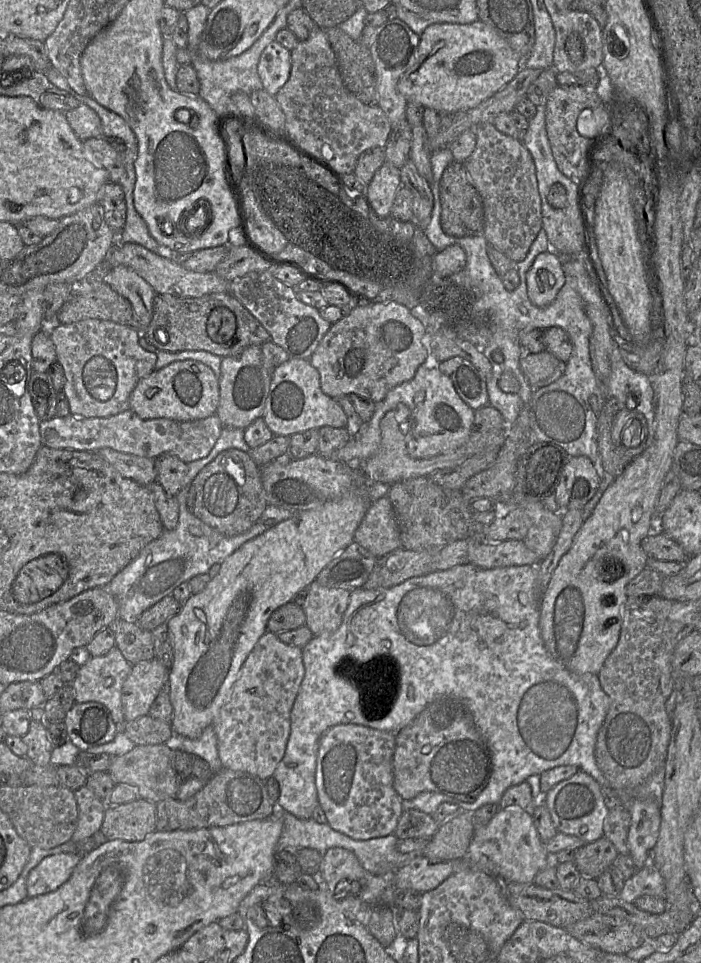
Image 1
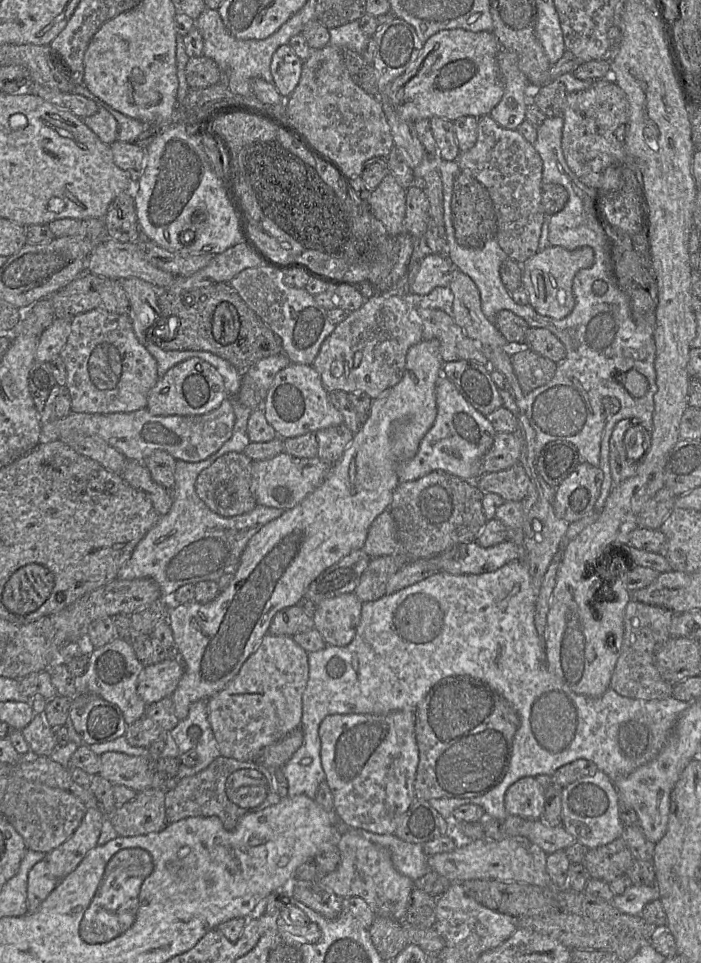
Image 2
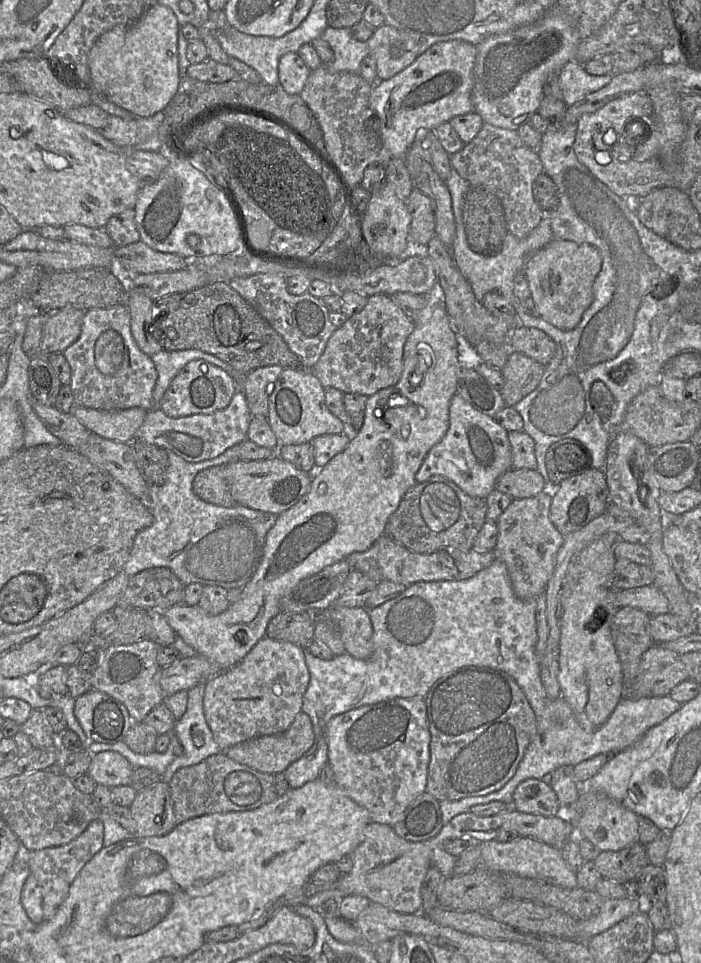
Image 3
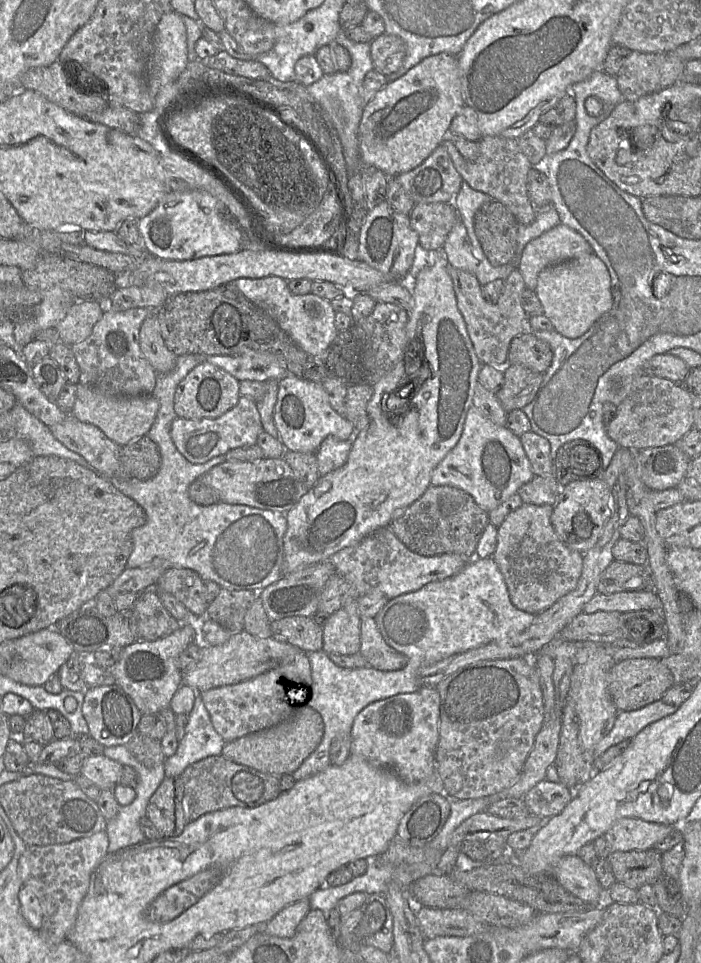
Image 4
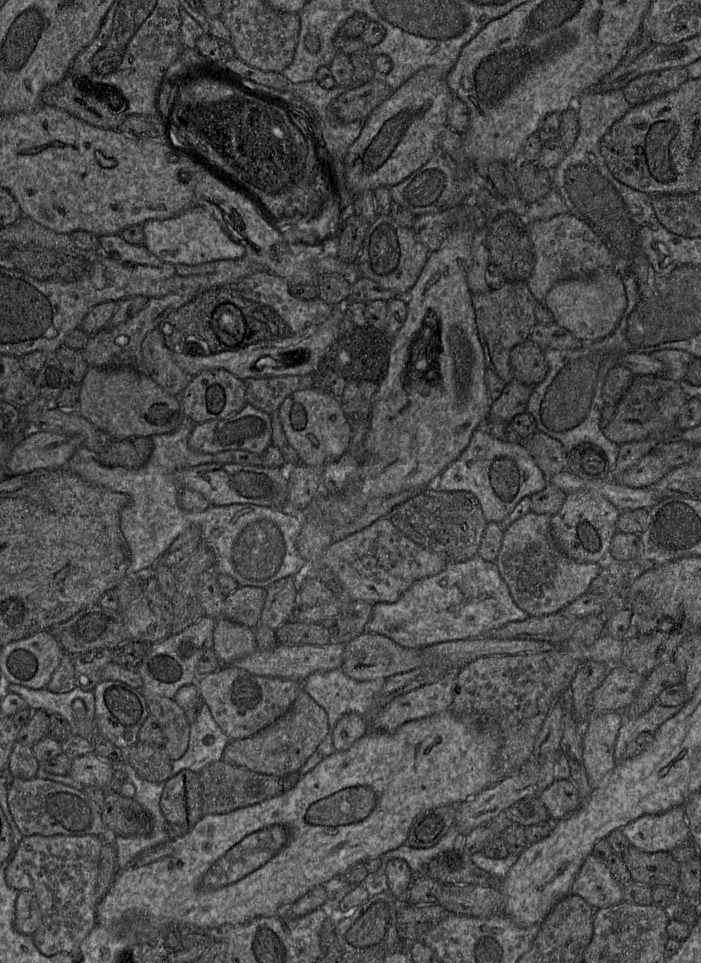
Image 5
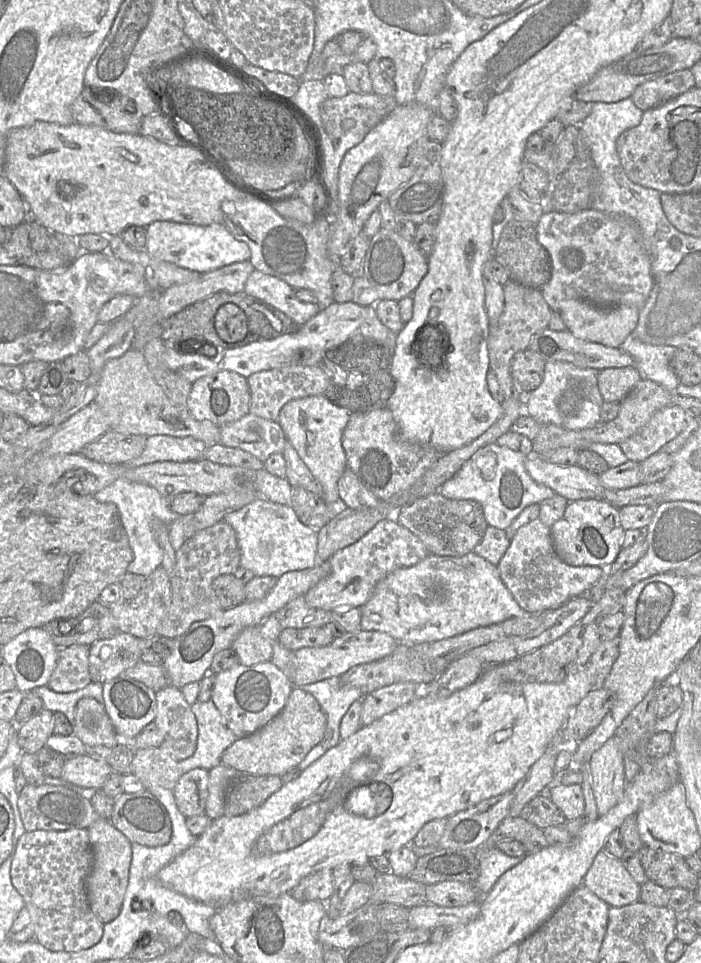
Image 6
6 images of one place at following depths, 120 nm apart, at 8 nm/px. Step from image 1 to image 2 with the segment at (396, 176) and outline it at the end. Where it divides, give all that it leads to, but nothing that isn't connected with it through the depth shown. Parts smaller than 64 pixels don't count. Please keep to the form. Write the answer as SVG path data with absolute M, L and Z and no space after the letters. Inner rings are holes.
M389 173L371 192L367 201L372 214L384 225L391 236L405 232L406 190Z

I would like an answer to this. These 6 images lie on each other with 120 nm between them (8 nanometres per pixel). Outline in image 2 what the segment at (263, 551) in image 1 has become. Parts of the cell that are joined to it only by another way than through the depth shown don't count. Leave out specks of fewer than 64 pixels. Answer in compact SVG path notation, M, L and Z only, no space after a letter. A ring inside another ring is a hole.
M437 339L422 340L411 346L406 356L402 380L373 400L368 419L354 433L341 458L331 466L323 483L301 503L285 510L277 519L263 526L247 543L239 565L229 585L211 602L202 604L195 600L173 603L167 620L177 646L177 658L182 661L184 673L172 697L174 713L179 721L189 713L191 704L208 701L223 690L238 674L244 662L268 633L272 619L278 611L298 605L308 586L324 570L339 562L352 551L362 549L368 530L375 518L389 506L393 492L400 483L397 475L399 463L412 459L421 440L433 426L437 416L436 382L444 365ZM406 419L397 439L393 438L392 423Z

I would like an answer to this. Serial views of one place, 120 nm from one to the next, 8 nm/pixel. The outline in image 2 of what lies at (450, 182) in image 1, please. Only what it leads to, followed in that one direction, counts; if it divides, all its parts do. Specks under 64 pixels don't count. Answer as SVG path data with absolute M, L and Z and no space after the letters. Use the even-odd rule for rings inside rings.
M460 171L453 184L452 215L457 242L467 248L482 248L494 239L497 232L497 217L493 201L487 189L470 173Z

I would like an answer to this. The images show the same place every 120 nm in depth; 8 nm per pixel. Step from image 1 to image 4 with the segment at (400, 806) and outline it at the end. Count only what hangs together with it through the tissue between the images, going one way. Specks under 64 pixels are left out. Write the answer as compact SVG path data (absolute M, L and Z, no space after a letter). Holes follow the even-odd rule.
M434 686L421 687L419 690L412 693L403 693L385 698L383 700L378 700L367 705L363 708L355 717L353 725L351 727L350 737L351 737L351 754L358 755L374 766L388 769L394 772L401 780L407 783L417 783L429 776L435 771L435 750L439 740L439 719L440 719L440 696Z

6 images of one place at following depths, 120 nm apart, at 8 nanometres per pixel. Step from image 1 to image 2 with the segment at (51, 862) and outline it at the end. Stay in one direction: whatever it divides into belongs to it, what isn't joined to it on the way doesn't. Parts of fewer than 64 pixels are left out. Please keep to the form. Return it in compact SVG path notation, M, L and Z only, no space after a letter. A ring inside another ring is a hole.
M43 859L37 862L28 872L27 878L27 907L35 911L56 887L59 880L49 871L48 864Z

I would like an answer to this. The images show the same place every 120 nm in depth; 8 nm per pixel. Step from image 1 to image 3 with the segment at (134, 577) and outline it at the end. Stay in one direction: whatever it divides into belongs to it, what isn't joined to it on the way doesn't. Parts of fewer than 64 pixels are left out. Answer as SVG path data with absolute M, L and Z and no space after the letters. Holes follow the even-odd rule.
M170 450L163 484L151 487L147 499L140 499L154 517L153 524L135 537L122 572L129 577L150 568L168 568L185 585L220 586L242 589L255 575L260 564L268 531L278 515L242 505L221 507L201 500L193 492L193 480L202 470L240 460L238 451L219 457L188 462Z

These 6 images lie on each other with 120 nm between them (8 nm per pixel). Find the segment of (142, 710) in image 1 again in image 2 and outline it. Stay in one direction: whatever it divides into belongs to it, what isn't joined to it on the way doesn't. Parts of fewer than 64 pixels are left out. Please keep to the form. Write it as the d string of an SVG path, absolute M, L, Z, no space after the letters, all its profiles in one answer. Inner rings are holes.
M168 658L143 668L138 677L137 693L147 706L171 697L184 673L179 658Z

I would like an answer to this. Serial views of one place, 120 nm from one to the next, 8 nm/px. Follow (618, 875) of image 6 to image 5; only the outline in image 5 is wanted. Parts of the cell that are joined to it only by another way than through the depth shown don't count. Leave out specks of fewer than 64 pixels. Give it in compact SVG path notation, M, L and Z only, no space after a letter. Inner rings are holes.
M589 855L571 887L571 894L582 897L594 909L623 902L623 886L613 878L605 861Z

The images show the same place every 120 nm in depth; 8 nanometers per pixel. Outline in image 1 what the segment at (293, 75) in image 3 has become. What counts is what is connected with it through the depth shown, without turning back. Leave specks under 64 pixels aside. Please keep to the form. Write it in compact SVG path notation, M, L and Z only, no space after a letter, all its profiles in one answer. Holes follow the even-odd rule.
M273 41L260 56L257 71L263 89L272 96L275 96L289 79L291 72L290 52L277 41Z

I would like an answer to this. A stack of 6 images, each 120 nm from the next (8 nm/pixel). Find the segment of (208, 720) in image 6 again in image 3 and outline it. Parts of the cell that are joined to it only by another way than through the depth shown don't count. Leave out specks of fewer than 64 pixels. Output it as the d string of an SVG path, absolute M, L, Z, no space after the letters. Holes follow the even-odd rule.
M200 684L188 692L185 714L176 721L174 731L183 746L183 755L177 757L166 769L163 782L169 783L175 773L185 767L194 766L210 756L221 753L204 715L205 684Z

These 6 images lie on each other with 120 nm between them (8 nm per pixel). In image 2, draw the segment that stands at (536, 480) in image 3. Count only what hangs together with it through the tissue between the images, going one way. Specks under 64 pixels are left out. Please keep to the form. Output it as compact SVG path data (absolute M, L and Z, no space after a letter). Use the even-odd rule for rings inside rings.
M517 463L506 470L483 474L476 481L478 489L500 495L506 502L522 501L528 494L531 480L524 467Z

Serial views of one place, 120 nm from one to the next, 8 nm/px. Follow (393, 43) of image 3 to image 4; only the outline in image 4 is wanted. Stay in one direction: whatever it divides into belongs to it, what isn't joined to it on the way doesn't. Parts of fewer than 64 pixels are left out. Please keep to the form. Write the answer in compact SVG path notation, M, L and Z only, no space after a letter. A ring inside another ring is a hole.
M384 33L370 42L374 69L385 76L395 73L406 56L406 44L398 36Z

